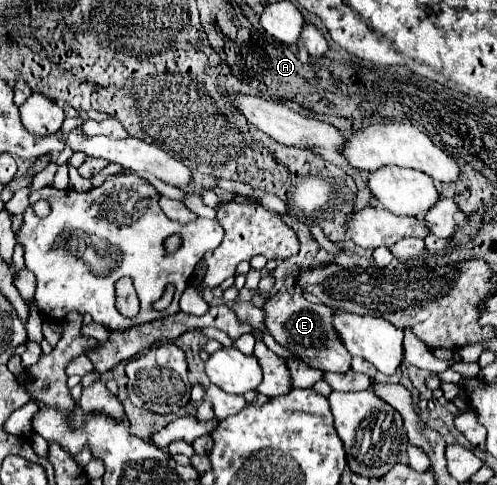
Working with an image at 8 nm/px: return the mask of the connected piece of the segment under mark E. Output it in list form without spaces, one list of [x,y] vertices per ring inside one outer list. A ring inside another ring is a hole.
[[[276,292],[270,294],[264,304],[264,326],[266,332],[294,356],[302,358],[308,366],[322,372],[348,372],[350,370],[350,352],[338,342],[334,328],[330,328],[332,308],[324,304],[314,304],[306,300],[300,292]]]

